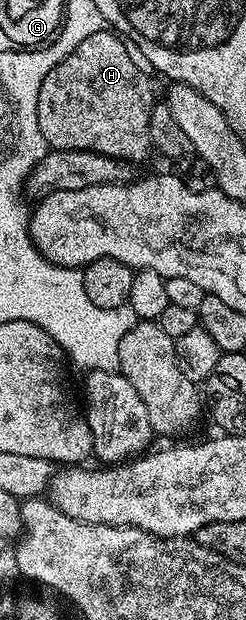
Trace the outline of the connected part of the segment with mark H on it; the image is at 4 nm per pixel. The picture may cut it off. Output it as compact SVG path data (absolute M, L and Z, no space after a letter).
M102 30L83 38L39 86L39 130L46 145L50 149L91 150L130 162L147 159L153 148L151 110L155 103L148 75L118 33Z

